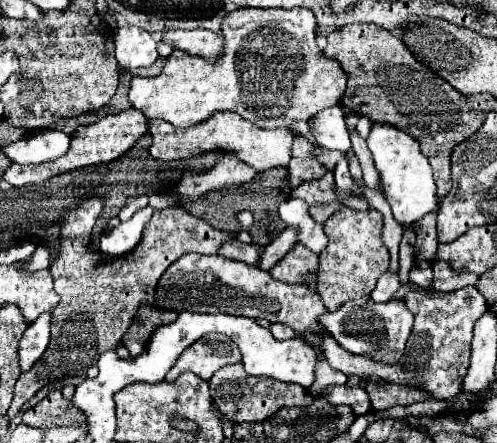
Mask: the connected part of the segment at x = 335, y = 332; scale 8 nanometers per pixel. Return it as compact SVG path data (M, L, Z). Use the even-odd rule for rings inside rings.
M364 297L364 299L350 299L350 303L344 303L332 313L326 311L324 315L320 315L320 323L346 351L370 357L380 363L398 363L398 359L404 355L414 315L412 311L408 311L404 299L390 299L386 303L376 303L370 297Z

